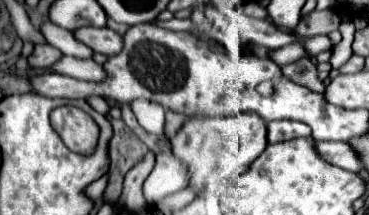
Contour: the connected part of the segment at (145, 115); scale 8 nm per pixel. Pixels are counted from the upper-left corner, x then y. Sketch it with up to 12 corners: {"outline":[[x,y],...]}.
{"outline":[[134,100],[140,126],[164,134],[166,110],[150,100]]}

